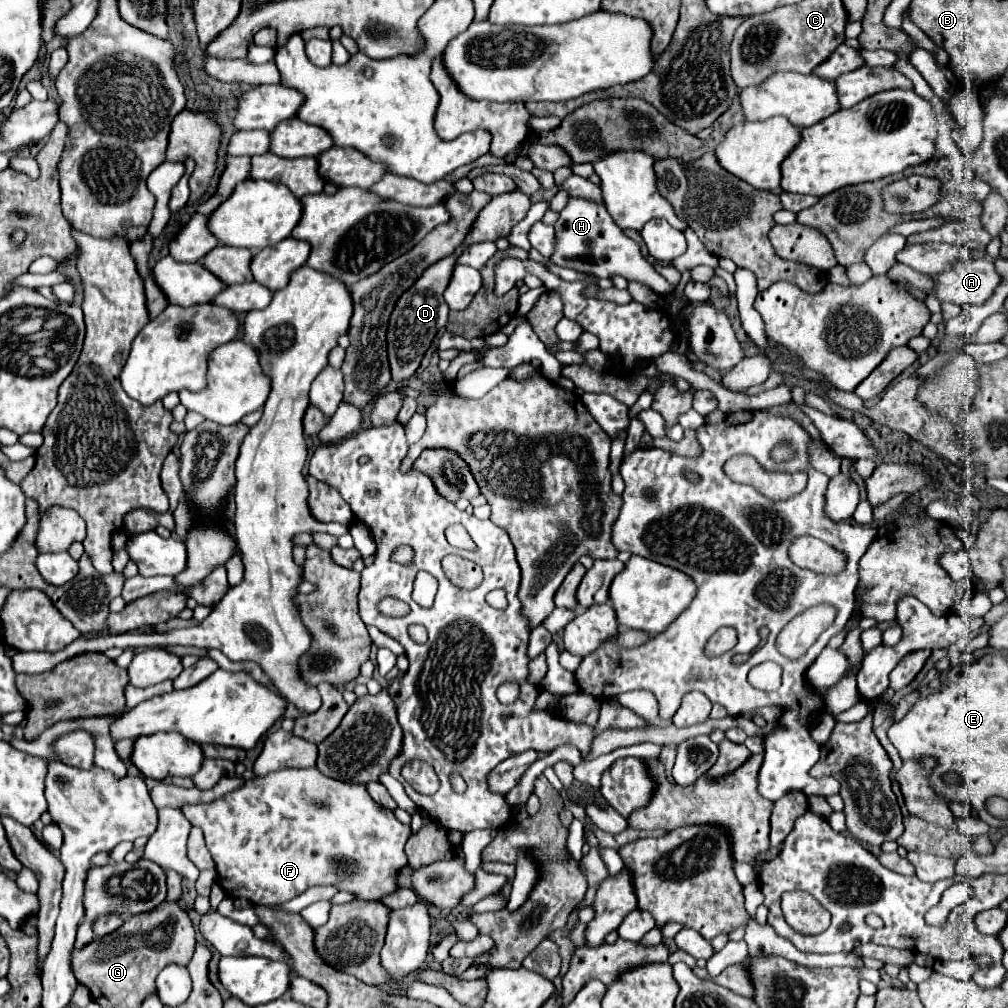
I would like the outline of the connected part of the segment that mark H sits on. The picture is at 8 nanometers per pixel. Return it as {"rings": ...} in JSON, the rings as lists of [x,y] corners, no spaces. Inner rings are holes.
{"rings":[[[570,197],[554,227],[556,227],[558,245],[556,245],[556,253],[552,255],[552,263],[576,271],[588,271],[598,277],[622,275],[626,279],[636,279],[648,285],[654,293],[664,293],[664,295],[674,293],[674,287],[670,287],[670,283],[662,275],[658,275],[654,267],[642,257],[640,247],[622,233],[622,229],[614,223],[614,219],[610,219],[610,213],[606,211],[604,203],[590,203],[586,199]]]}

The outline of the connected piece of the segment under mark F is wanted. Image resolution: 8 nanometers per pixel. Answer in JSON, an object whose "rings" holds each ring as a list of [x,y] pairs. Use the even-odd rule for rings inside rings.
{"rings":[[[316,767],[310,769],[282,769],[282,771],[274,771],[266,777],[252,777],[248,779],[242,787],[238,787],[238,791],[230,791],[230,795],[224,795],[222,799],[216,799],[212,803],[200,803],[200,805],[186,805],[182,807],[184,817],[200,827],[204,831],[206,837],[206,847],[212,853],[212,859],[216,863],[216,871],[218,871],[218,885],[222,887],[224,881],[224,893],[232,899],[248,899],[256,905],[280,905],[286,903],[290,899],[294,899],[296,895],[304,893],[308,887],[314,885],[334,885],[340,891],[348,891],[352,895],[356,895],[356,899],[366,899],[366,901],[382,901],[386,895],[392,895],[398,889],[398,873],[400,869],[406,865],[406,853],[404,853],[404,843],[410,837],[410,827],[402,825],[392,811],[376,805],[372,801],[372,797],[366,793],[366,787],[360,783],[342,783],[336,779],[330,779],[326,775],[322,775]],[[344,861],[346,869],[338,871],[338,863]]]}

